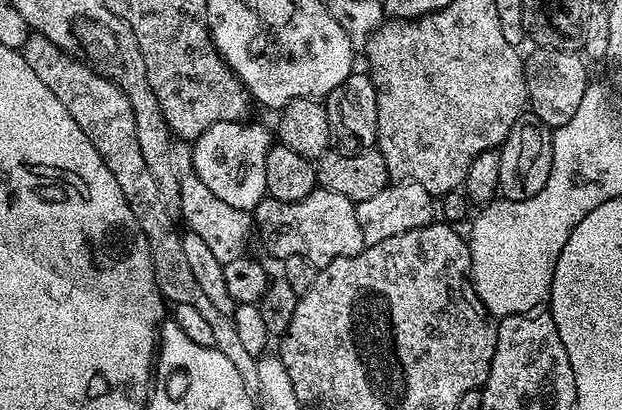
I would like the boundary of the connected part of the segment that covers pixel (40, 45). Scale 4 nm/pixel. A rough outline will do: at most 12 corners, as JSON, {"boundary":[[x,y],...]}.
{"boundary":[[32,32],[25,63],[113,171],[168,302],[197,307],[215,348],[257,394],[245,351],[181,251],[141,156],[129,99],[78,56]]}

